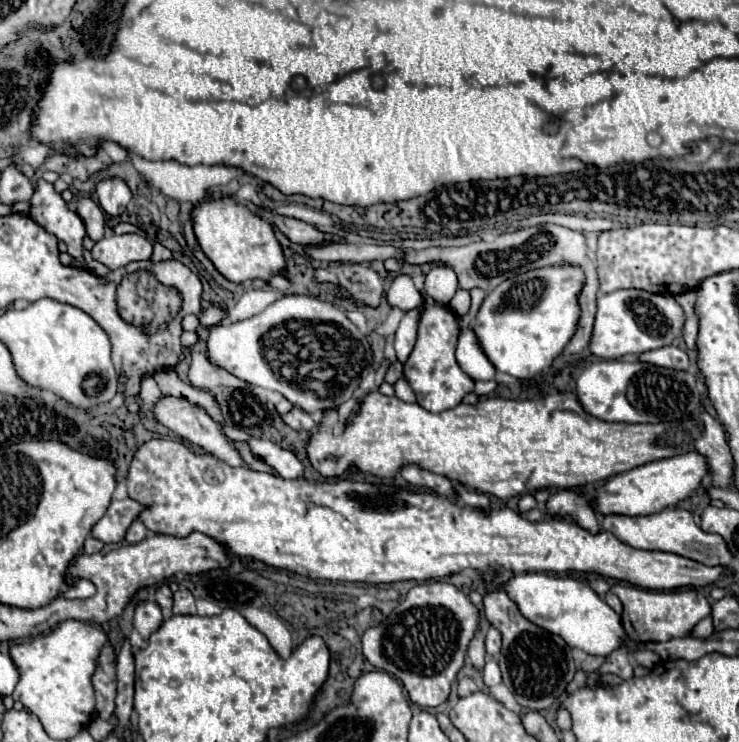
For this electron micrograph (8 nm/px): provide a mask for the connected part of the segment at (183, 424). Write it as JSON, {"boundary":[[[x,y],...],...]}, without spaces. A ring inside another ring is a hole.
{"boundary":[[[162,394],[162,396],[158,398],[158,402],[154,404],[154,408],[152,408],[152,414],[154,414],[154,418],[156,418],[160,424],[164,424],[168,430],[172,430],[174,434],[178,434],[180,438],[184,438],[184,440],[188,440],[188,442],[192,442],[192,444],[202,446],[206,452],[214,454],[214,456],[220,458],[222,462],[226,462],[226,464],[230,464],[230,466],[242,466],[242,464],[244,464],[242,456],[226,442],[226,436],[222,436],[220,426],[206,414],[206,410],[204,410],[202,406],[192,404],[192,402],[184,400],[184,398],[176,398],[176,396]]]}

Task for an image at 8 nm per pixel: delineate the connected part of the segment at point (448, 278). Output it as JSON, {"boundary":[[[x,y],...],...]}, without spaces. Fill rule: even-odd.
{"boundary":[[[432,266],[424,282],[424,292],[440,304],[448,304],[458,288],[458,278],[446,266]]]}

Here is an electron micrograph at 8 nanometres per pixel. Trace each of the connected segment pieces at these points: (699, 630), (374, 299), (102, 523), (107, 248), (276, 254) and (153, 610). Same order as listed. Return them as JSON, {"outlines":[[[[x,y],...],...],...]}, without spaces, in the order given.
{"outlines":[[[[708,616],[708,618],[704,618],[702,622],[696,624],[692,636],[696,636],[696,638],[708,638],[712,632],[714,632],[714,626],[712,626],[712,618]]],[[[330,264],[326,268],[314,270],[314,280],[318,284],[330,282],[340,290],[348,292],[358,304],[378,308],[384,294],[382,278],[362,264]]],[[[126,480],[118,482],[113,493],[112,504],[106,510],[106,514],[102,516],[102,520],[98,520],[92,528],[92,536],[110,544],[110,542],[122,542],[126,530],[132,526],[134,520],[138,520],[140,512],[146,510],[146,506],[142,506],[140,502],[127,498]]],[[[140,234],[102,238],[92,248],[92,258],[108,266],[108,270],[128,266],[130,262],[150,260],[150,256],[152,256],[152,244]]],[[[206,196],[192,212],[194,232],[202,252],[212,260],[216,270],[230,282],[244,284],[248,280],[270,282],[270,278],[286,274],[286,258],[278,244],[272,226],[256,216],[250,208],[232,198]]],[[[144,602],[136,608],[136,614],[134,614],[134,626],[136,630],[140,632],[140,636],[148,642],[150,640],[150,634],[156,632],[160,626],[162,626],[164,618],[162,618],[162,610],[158,608],[158,604],[154,602]]]]}

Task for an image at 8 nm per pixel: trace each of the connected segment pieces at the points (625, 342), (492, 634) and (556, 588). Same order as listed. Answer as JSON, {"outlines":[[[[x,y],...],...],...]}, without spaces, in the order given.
{"outlines":[[[[618,290],[612,294],[604,294],[602,298],[598,298],[590,352],[598,358],[610,360],[626,354],[640,354],[662,346],[670,346],[674,338],[682,336],[684,322],[684,310],[674,300],[674,296],[652,294],[644,290]]],[[[490,626],[488,634],[486,634],[486,652],[490,656],[498,656],[500,654],[500,644],[502,644],[502,634],[494,626]]],[[[518,574],[506,588],[510,598],[518,604],[520,612],[540,628],[560,636],[566,644],[580,648],[588,654],[608,656],[626,640],[620,616],[584,582],[574,578],[560,578],[548,574]]]]}

